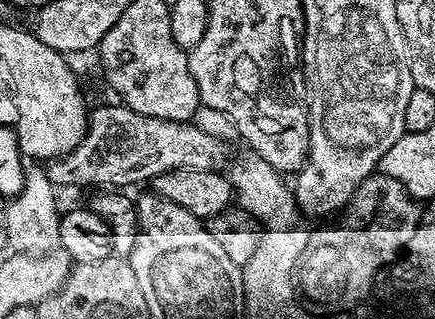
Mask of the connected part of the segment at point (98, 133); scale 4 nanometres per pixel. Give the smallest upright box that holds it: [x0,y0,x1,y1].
[44,103,228,189]

